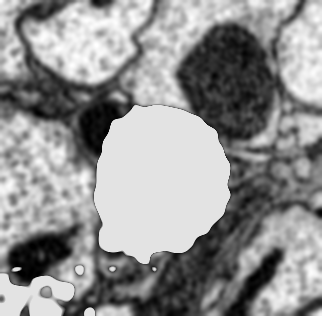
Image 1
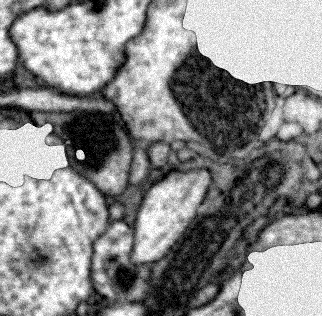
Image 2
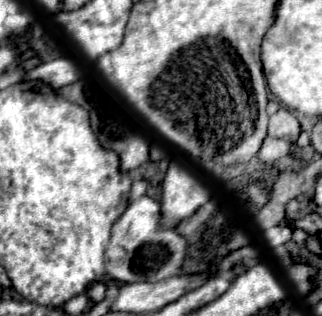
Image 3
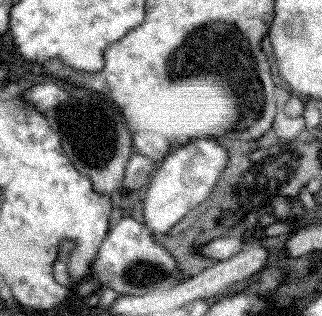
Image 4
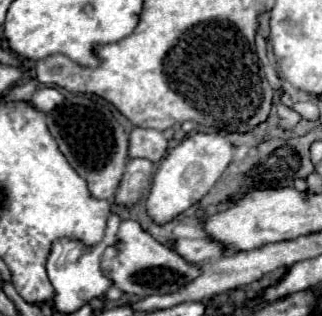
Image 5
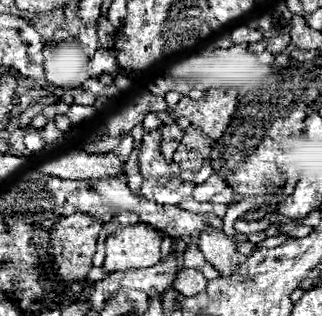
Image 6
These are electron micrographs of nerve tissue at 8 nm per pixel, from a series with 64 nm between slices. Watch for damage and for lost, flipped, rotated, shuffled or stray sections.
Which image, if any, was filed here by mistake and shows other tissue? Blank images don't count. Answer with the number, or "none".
6

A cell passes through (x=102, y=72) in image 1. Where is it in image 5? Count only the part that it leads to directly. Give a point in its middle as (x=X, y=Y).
(x=51, y=19)

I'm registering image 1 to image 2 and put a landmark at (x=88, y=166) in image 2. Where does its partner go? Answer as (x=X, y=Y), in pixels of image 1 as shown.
(x=93, y=156)

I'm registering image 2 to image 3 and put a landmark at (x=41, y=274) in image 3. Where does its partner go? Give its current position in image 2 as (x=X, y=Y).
(x=27, y=293)

